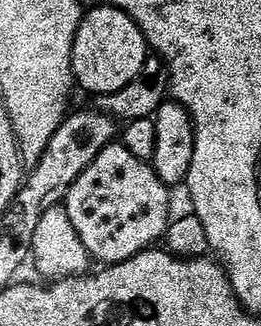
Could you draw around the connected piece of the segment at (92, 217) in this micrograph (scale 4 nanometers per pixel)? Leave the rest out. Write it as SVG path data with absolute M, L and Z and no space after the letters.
M115 141L87 169L83 169L83 177L71 185L64 201L67 217L71 217L71 225L75 225L75 233L79 233L79 241L87 249L90 260L101 262L101 265L122 263L135 257L140 251L148 251L154 245L160 244L165 238L165 230L169 228L170 188L155 173L155 169L146 160L135 157L126 149L124 143Z

